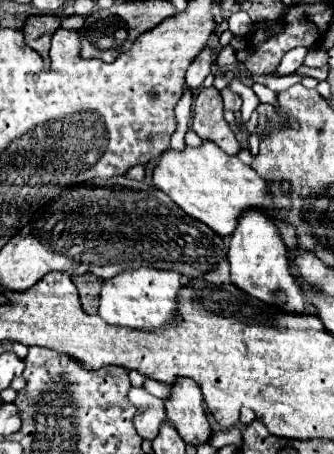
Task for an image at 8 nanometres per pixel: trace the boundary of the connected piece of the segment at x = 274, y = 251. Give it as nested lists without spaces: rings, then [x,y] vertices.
[[[247,212],[241,218],[235,234],[229,240],[227,258],[231,264],[231,284],[241,288],[249,296],[279,308],[279,312],[307,314],[307,304],[305,304],[303,292],[297,286],[297,282],[289,270],[285,244],[281,240],[273,220],[267,218],[263,212]]]

